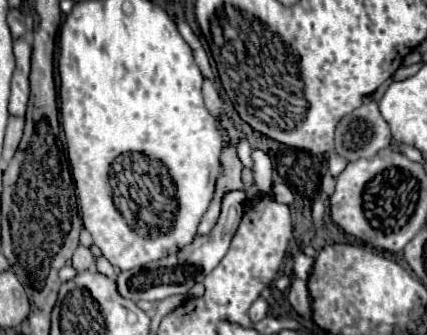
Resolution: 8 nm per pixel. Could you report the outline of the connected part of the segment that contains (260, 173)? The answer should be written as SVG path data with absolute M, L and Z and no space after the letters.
M260 149L252 150L253 171L255 184L267 194L271 192L272 188L272 163L267 153Z

